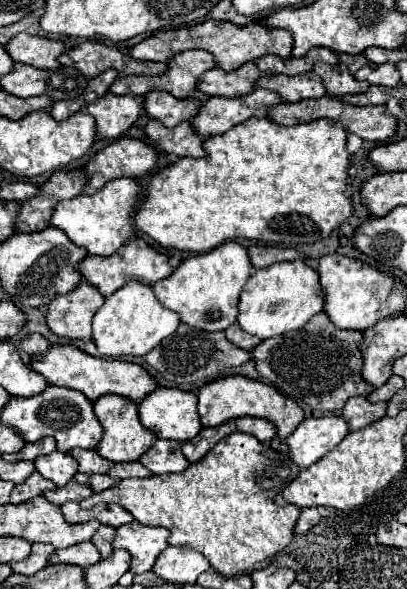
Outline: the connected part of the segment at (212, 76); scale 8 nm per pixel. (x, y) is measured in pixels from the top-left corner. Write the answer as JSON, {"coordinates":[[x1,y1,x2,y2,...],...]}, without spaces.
{"coordinates":[[252,61,230,73,224,73,222,69,214,67,200,77,196,89,206,95,246,95,250,93,250,89,254,89,254,81,260,75,262,73]]}

